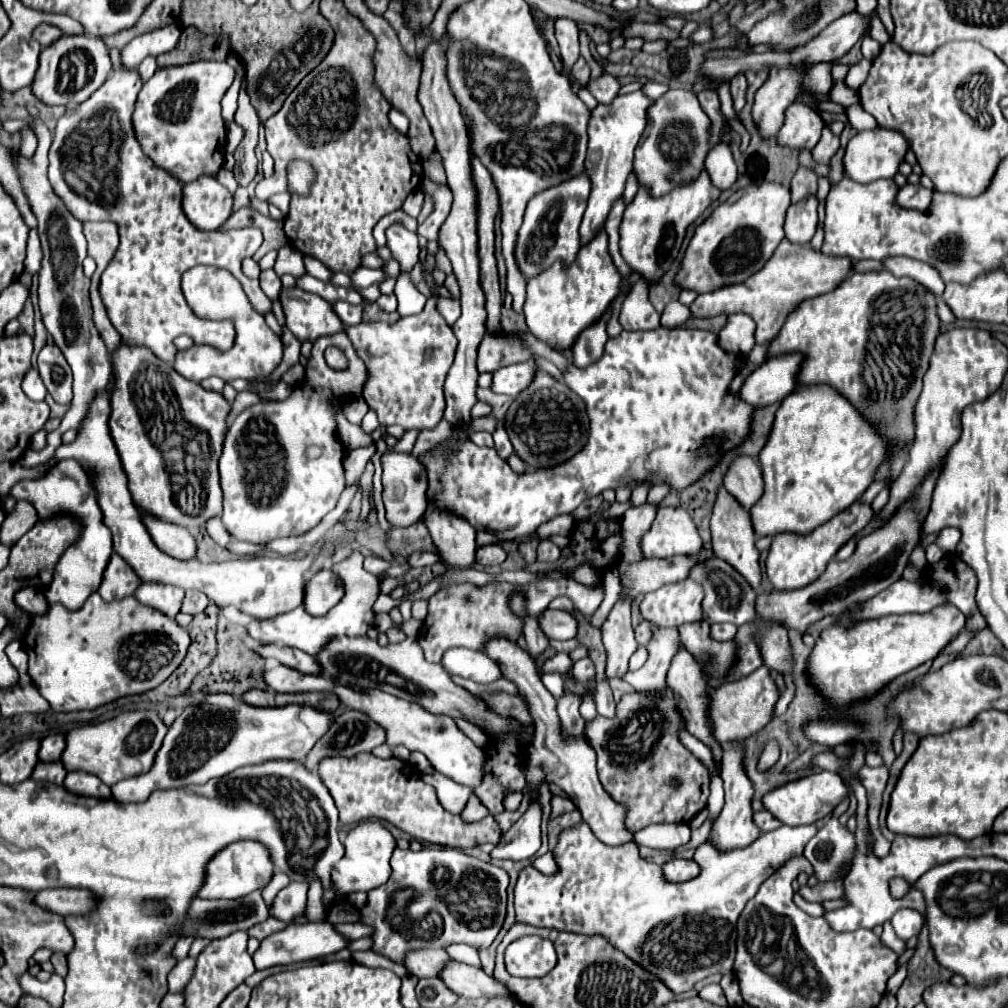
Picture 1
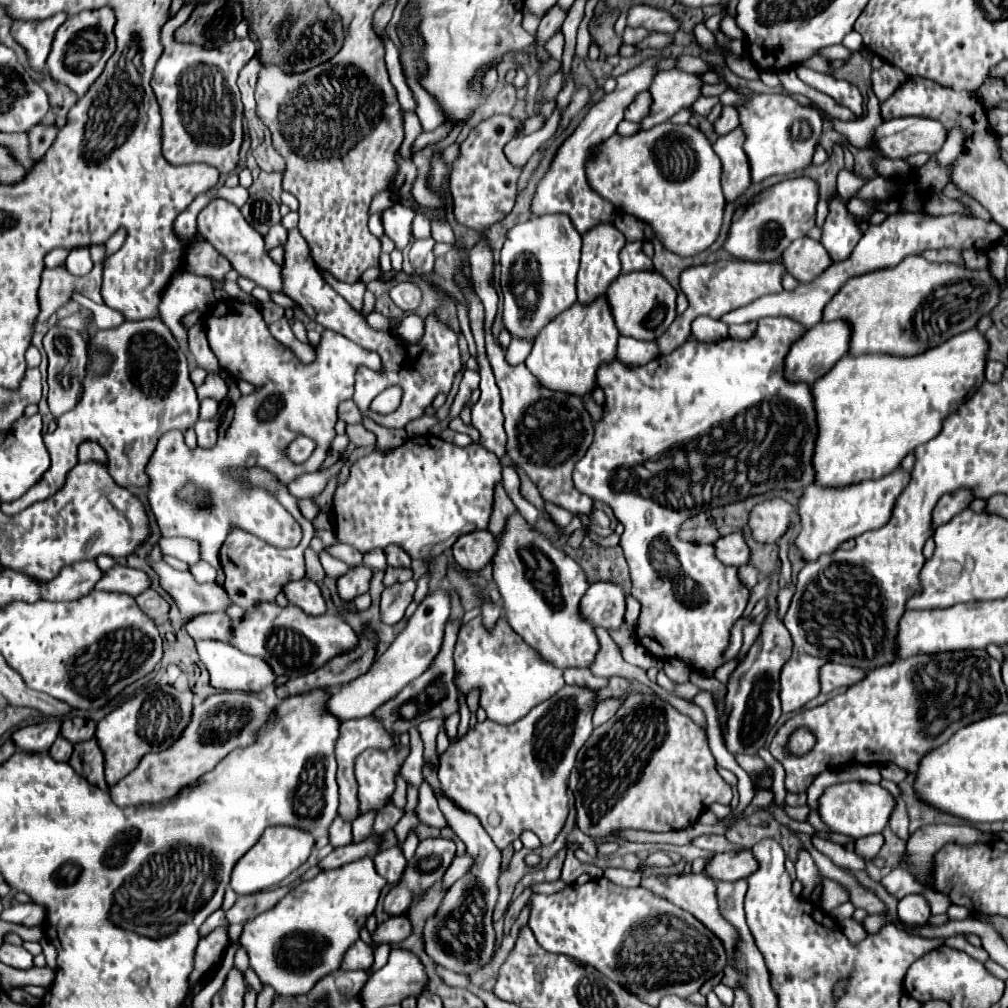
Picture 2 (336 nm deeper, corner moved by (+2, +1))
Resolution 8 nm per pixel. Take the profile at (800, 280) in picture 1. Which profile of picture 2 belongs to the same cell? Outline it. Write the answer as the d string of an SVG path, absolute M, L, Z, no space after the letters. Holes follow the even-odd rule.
M728 259L728 261L718 261L710 265L698 265L690 267L682 273L680 289L688 297L688 309L676 317L674 325L666 329L662 337L658 337L660 353L672 353L682 341L690 337L690 323L698 315L708 315L712 319L720 319L722 315L740 309L744 305L750 305L752 301L760 299L762 295L770 293L782 293L782 277L786 273L786 267L782 261L772 261L772 263L752 263L752 261L738 261L738 259Z

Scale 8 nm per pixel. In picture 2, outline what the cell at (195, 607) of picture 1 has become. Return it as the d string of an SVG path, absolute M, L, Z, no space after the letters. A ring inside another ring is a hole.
M146 589L146 593L138 595L138 597L136 597L136 603L138 603L138 607L140 607L148 617L152 617L152 619L162 619L162 617L166 617L168 611L170 611L168 601L166 601L164 597L160 597L154 589Z

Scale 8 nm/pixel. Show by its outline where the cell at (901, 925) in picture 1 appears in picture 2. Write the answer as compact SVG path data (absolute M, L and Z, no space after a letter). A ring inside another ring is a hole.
M908 895L898 903L898 917L904 923L926 925L930 917L928 901L922 895Z

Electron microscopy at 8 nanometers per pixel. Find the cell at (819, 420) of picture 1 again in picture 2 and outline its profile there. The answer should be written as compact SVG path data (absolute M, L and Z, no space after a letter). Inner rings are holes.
M976 329L972 331L966 331L966 333L960 333L958 337L952 337L950 341L942 343L940 347L934 347L922 355L914 355L914 357L892 357L892 355L860 355L860 357L850 357L850 355L844 355L836 365L834 369L830 369L820 381L816 381L812 385L812 399L814 399L814 409L816 409L816 425L818 425L818 435L816 435L816 445L814 445L814 455L812 455L812 467L814 467L814 483L816 485L822 485L822 487L848 487L848 485L854 485L854 483L862 483L862 481L870 481L870 479L880 479L888 473L892 473L894 469L898 469L900 461L910 453L914 451L918 445L930 441L932 437L938 435L940 431L940 425L942 425L942 419L946 415L950 415L950 411L958 409L960 401L966 399L970 393L974 393L974 385L980 377L980 383L984 379L984 363L986 363L986 349L988 349L988 343L986 339L982 337L982 333L978 333Z

